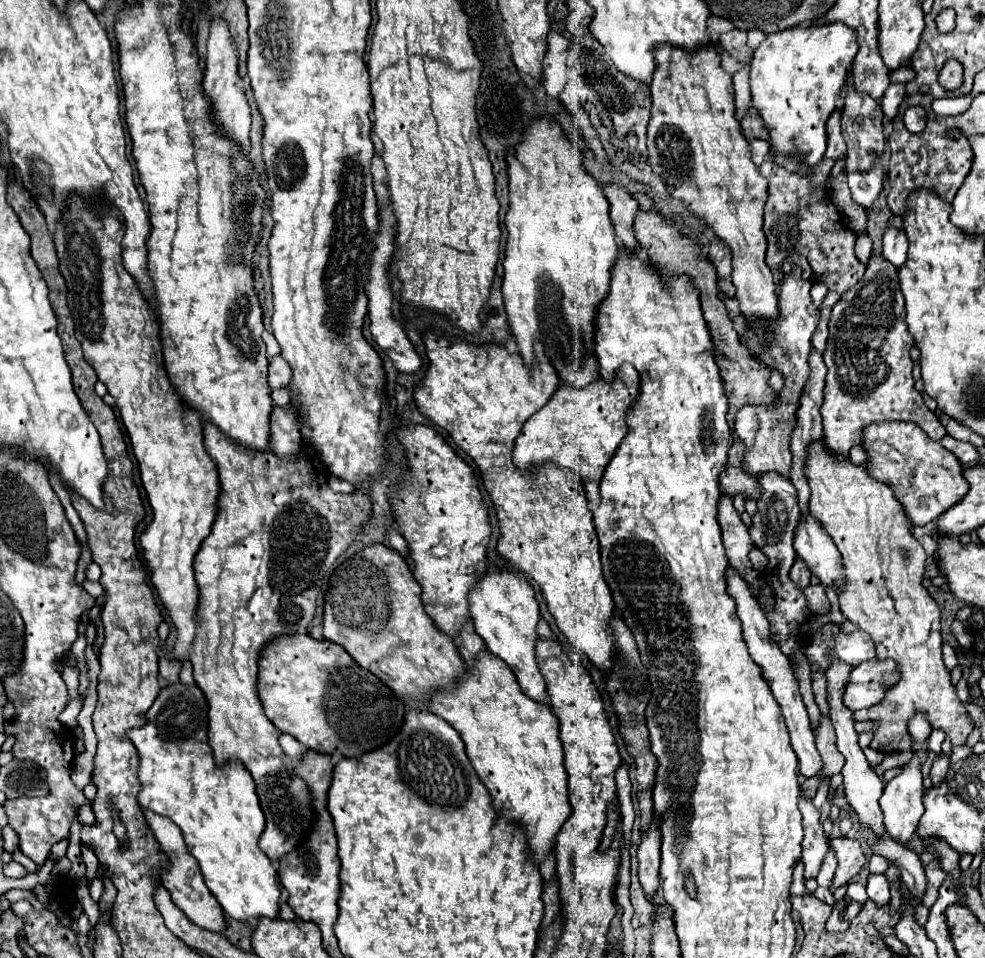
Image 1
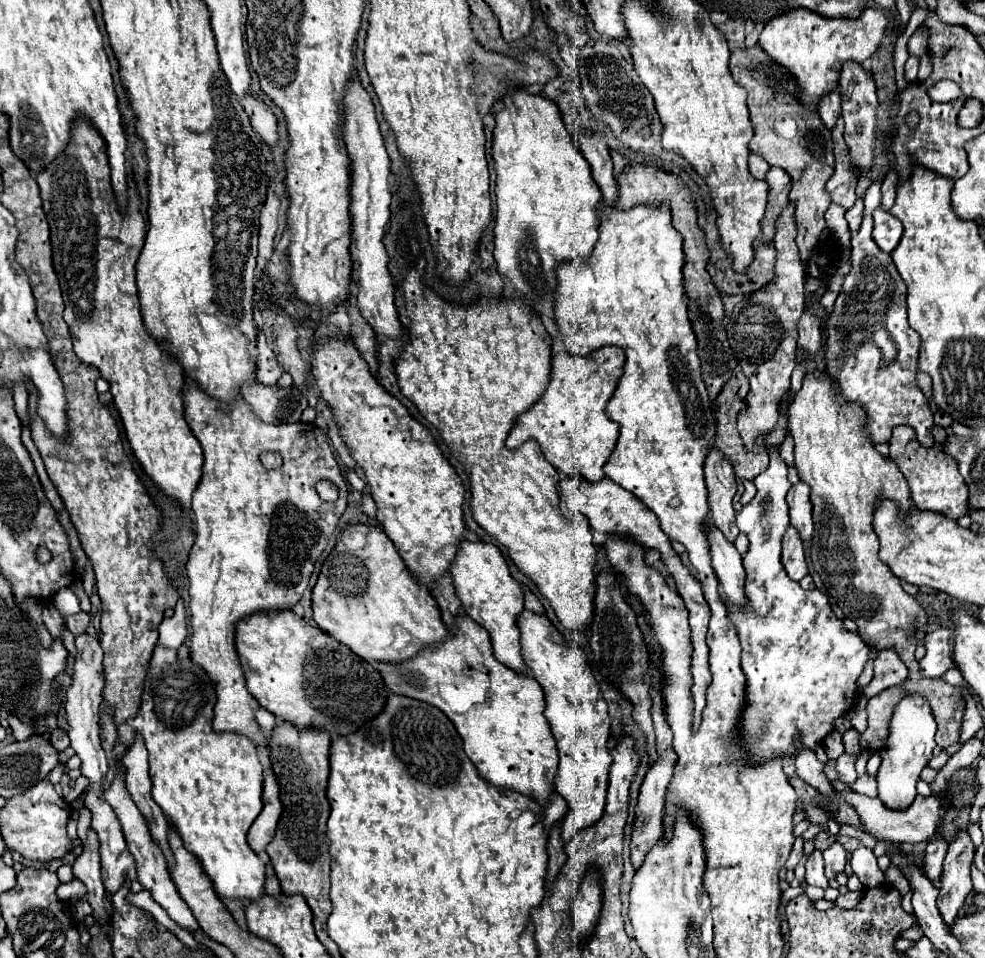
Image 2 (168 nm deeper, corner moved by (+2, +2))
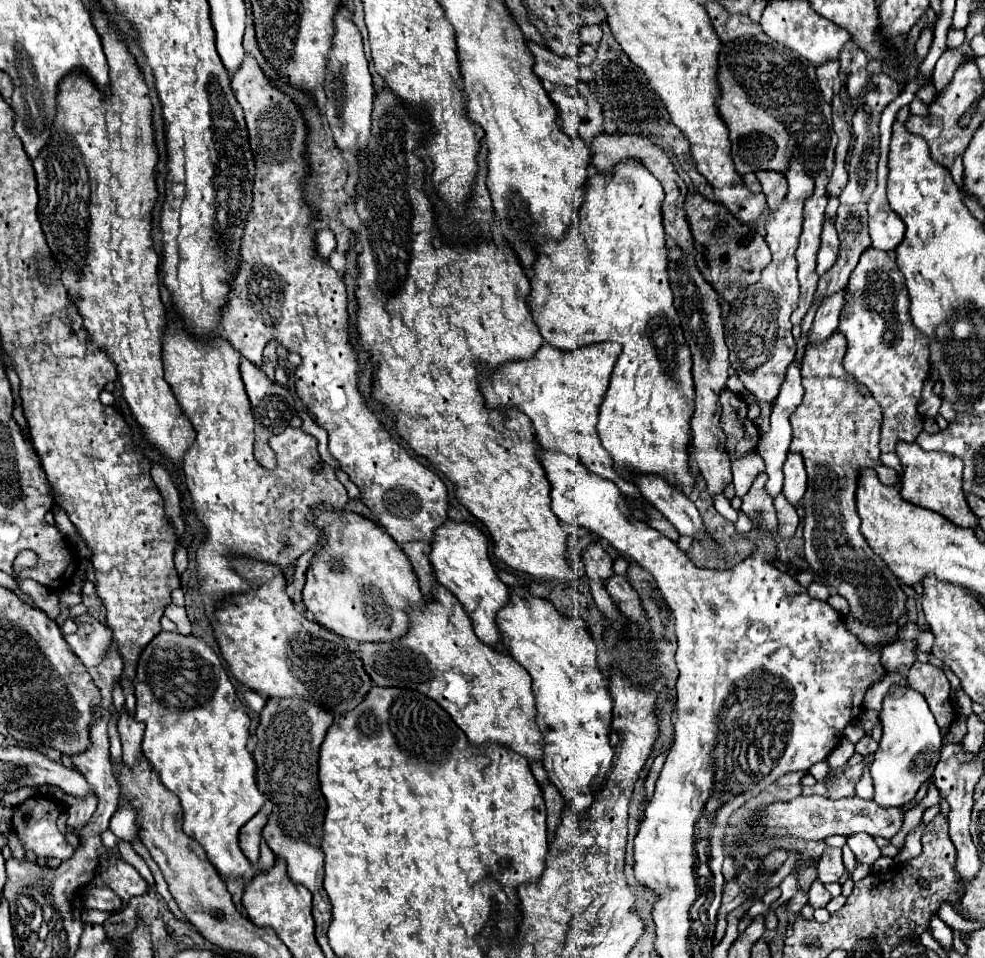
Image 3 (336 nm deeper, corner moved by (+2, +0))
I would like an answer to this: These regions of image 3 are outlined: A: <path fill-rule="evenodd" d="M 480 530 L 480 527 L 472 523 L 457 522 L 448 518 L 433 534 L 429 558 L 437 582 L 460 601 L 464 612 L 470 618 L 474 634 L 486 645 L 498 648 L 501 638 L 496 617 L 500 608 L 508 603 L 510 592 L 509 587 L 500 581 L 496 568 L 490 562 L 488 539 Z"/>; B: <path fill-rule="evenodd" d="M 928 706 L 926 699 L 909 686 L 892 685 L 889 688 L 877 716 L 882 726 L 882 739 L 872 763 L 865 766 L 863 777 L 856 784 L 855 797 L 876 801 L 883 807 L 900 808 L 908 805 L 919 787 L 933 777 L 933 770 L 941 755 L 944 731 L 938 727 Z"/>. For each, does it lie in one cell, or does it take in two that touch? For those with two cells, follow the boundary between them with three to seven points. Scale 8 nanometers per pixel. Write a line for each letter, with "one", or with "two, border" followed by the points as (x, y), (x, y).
A: one
B: two, border (869, 766), (872, 783), (873, 799)

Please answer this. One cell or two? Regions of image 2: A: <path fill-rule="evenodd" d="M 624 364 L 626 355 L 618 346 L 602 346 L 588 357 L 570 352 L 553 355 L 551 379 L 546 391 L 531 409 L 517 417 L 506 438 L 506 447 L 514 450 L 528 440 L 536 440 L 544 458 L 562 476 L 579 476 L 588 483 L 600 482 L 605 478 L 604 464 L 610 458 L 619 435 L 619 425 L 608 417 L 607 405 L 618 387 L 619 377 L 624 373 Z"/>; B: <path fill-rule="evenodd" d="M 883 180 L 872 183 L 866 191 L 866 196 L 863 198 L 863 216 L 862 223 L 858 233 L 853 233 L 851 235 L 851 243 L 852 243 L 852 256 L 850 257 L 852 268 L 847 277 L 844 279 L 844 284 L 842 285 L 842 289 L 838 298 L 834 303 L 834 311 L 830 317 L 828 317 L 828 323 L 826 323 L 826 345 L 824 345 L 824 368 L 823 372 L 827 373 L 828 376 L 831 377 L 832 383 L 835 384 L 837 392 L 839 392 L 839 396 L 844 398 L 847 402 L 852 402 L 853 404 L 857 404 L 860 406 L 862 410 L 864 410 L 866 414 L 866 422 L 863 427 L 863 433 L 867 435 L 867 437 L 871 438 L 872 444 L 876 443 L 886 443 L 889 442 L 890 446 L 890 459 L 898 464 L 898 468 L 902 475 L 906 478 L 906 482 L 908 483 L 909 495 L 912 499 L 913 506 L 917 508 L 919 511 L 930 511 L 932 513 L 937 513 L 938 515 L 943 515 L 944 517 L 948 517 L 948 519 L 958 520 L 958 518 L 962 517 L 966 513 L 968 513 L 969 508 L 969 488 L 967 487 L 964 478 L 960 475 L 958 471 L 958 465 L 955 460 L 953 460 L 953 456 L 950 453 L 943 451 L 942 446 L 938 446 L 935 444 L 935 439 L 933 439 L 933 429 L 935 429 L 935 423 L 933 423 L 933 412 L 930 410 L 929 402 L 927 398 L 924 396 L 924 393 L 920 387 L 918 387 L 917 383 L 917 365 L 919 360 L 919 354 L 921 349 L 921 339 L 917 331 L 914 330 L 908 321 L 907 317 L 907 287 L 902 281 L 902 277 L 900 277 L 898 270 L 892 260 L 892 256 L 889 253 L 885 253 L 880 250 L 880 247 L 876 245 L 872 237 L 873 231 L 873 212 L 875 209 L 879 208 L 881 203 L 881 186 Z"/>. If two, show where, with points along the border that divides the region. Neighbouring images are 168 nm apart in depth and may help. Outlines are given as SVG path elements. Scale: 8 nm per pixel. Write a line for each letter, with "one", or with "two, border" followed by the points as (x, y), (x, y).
A: one
B: two, border (889, 441), (890, 431), (895, 426), (909, 425), (921, 444), (926, 447), (935, 445)

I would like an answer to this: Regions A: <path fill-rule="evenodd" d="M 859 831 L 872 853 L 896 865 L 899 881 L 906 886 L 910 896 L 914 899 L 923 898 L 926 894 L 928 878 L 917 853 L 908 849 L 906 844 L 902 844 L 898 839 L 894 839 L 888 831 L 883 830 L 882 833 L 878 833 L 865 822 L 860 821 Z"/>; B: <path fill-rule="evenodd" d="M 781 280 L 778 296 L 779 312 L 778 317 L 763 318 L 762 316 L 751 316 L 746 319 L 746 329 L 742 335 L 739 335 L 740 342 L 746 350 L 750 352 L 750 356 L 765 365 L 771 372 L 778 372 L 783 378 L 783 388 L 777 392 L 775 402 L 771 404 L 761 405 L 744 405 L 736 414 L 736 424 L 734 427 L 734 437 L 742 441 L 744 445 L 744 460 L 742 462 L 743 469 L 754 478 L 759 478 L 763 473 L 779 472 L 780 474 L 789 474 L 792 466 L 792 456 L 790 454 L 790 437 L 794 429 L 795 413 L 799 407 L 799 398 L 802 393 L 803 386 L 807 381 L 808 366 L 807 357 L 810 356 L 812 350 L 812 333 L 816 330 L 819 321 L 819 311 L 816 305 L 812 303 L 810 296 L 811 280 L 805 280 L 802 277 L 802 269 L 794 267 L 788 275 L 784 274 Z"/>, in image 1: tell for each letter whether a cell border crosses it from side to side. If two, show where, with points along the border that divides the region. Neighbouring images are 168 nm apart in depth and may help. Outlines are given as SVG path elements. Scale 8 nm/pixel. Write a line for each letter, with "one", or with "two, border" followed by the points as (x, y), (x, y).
A: one
B: one

